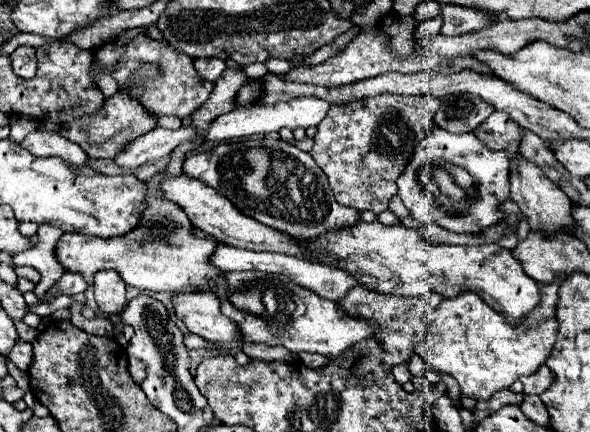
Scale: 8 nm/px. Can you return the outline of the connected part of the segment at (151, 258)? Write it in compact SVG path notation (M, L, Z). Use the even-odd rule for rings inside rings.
M181 144L181 148L175 148L167 168L147 182L147 206L143 210L139 226L135 226L125 236L99 238L81 232L65 232L55 248L57 260L63 264L63 268L69 272L81 272L89 284L93 282L95 272L109 268L119 272L125 284L147 292L211 292L211 288L221 284L227 272L211 264L211 258L219 244L215 240L195 236L193 224L183 208L167 200L159 188L159 184L167 176L181 176L181 166L189 150L193 150L191 144Z

